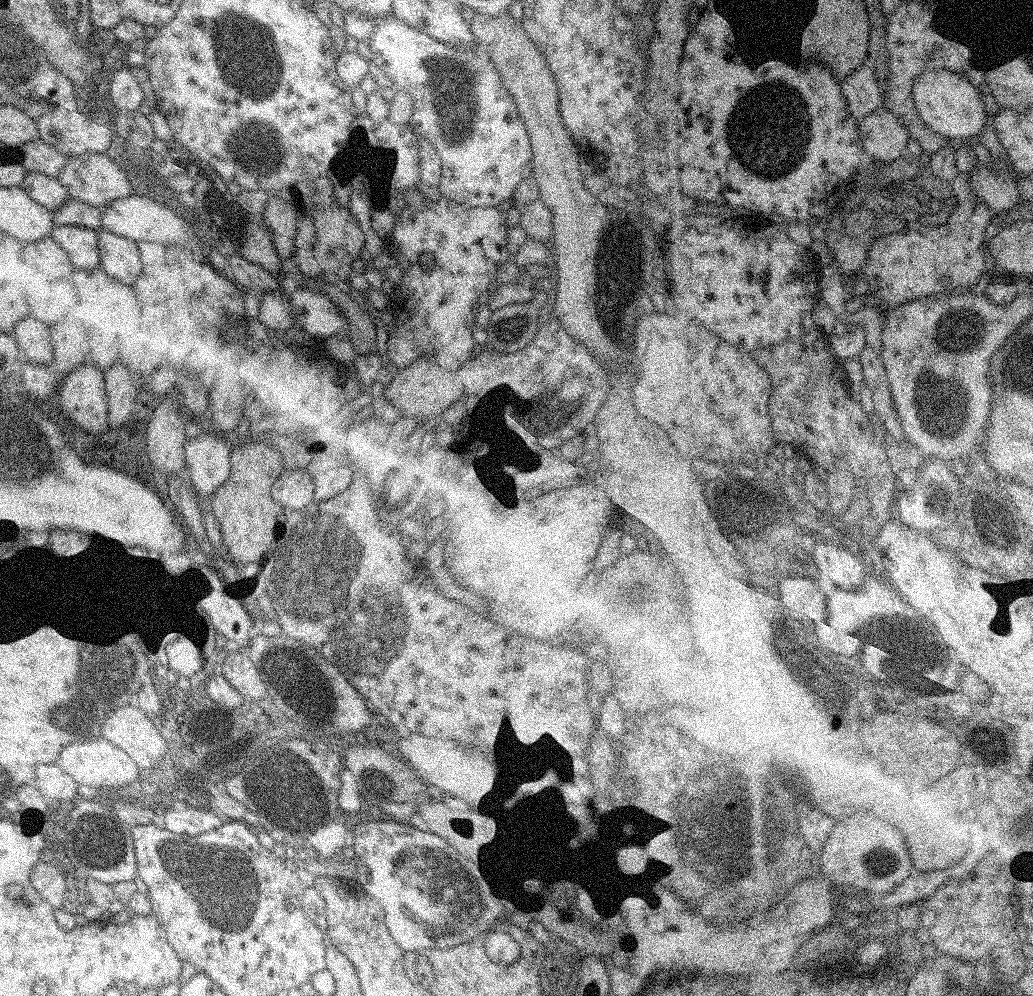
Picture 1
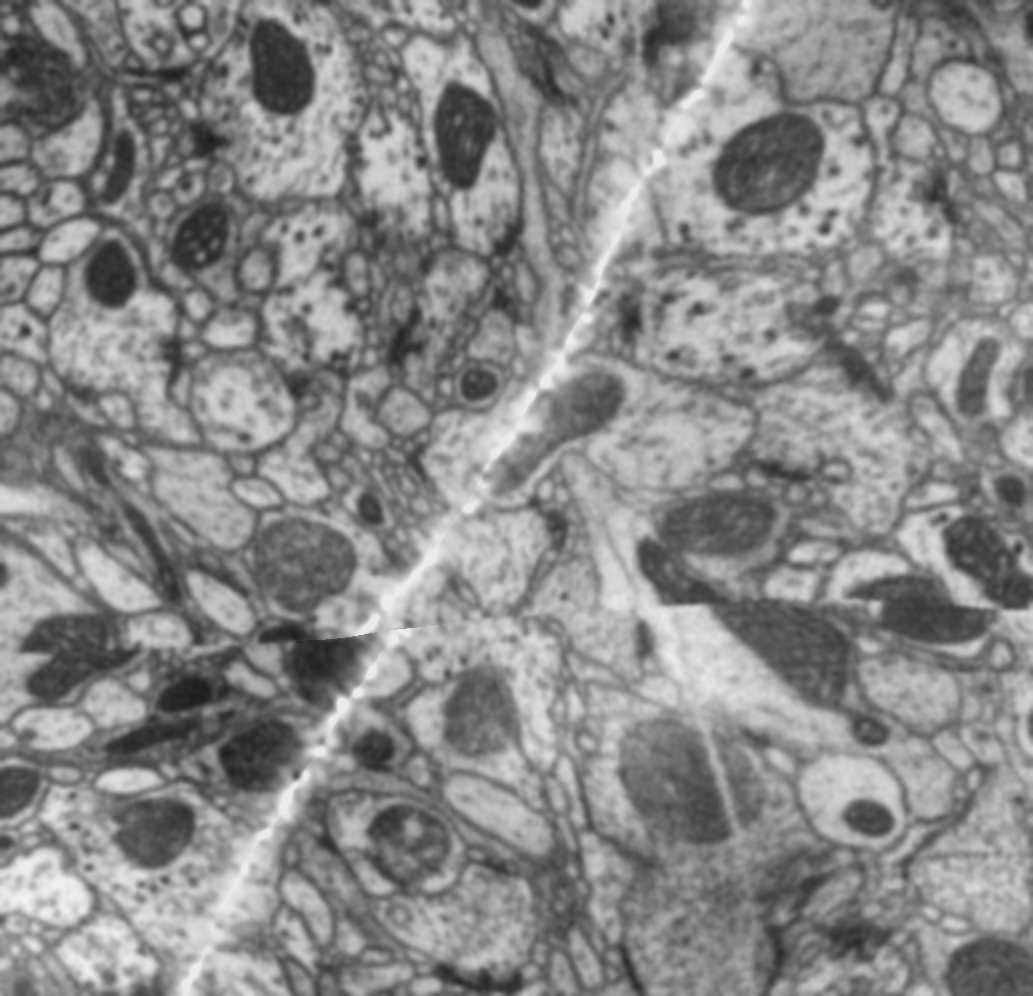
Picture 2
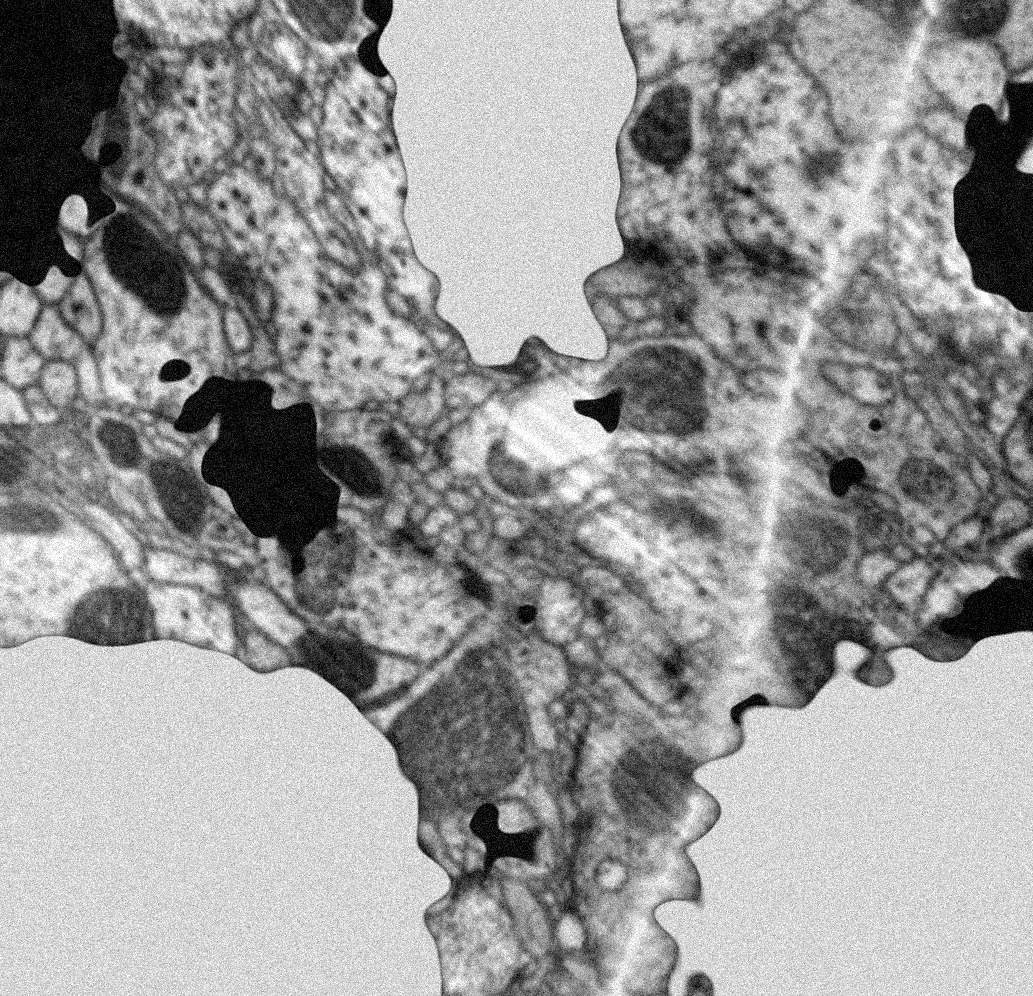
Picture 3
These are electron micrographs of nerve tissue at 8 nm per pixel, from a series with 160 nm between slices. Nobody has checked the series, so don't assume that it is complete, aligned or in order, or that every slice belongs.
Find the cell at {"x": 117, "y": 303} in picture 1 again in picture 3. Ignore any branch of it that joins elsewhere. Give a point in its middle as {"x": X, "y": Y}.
{"x": 55, "y": 341}

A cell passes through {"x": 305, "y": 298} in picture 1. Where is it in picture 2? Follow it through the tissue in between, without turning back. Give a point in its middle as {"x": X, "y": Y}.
{"x": 230, "y": 329}

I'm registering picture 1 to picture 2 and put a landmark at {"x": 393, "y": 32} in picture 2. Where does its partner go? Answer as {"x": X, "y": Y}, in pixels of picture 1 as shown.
{"x": 370, "y": 25}

